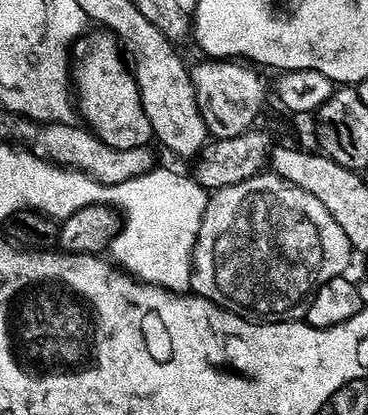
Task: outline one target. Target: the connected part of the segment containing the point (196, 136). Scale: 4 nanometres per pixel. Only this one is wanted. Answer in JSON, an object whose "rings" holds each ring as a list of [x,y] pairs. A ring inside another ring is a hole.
{"rings":[[[158,29],[155,33],[140,33],[140,51],[133,54],[132,76],[156,141],[178,157],[197,158],[208,144],[208,134],[200,115],[202,105],[194,94],[194,81],[177,51]]]}

